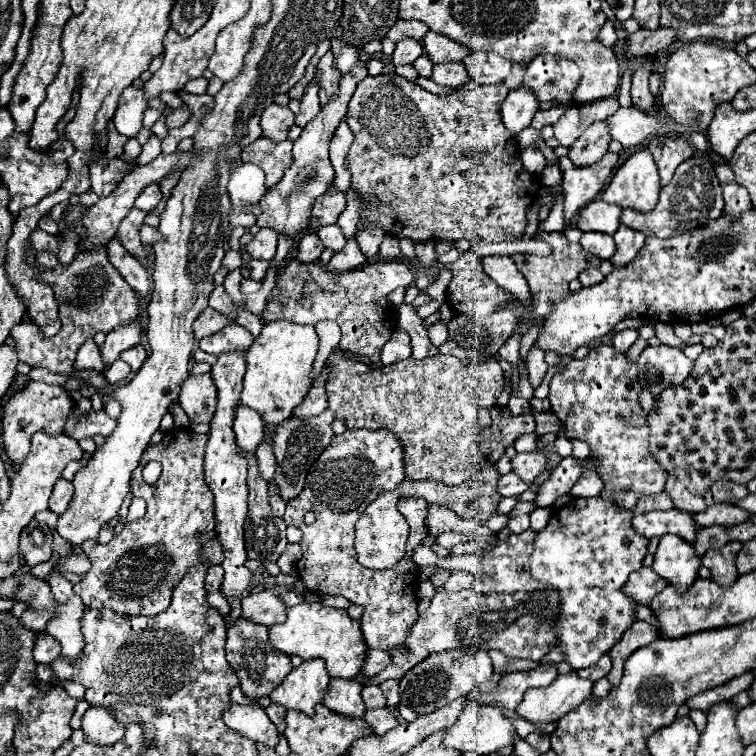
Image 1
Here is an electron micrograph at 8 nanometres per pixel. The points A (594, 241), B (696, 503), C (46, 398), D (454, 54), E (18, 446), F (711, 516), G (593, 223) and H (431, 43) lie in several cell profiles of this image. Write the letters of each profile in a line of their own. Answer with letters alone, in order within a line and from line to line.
A
B
C E
D H
F
G

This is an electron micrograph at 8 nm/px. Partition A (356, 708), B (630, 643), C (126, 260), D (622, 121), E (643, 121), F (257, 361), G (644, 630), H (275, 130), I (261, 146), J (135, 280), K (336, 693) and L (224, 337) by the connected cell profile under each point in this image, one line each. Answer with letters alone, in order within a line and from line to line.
A K
B G
C J
D E
F
H
I
L

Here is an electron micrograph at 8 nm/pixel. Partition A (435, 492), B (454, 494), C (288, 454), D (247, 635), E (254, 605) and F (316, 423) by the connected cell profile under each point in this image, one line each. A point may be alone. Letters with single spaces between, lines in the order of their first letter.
A B
C F
D
E

